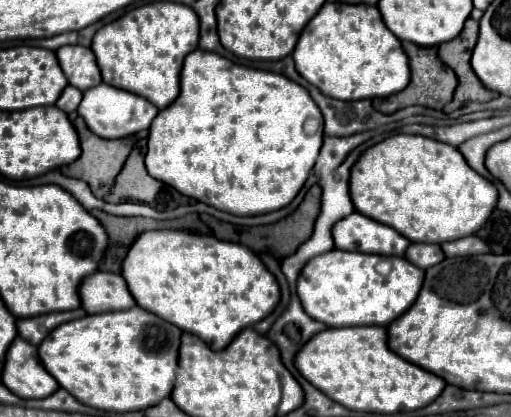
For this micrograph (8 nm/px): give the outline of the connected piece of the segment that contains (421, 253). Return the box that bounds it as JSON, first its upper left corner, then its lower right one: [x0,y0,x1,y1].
[406,244,444,270]

